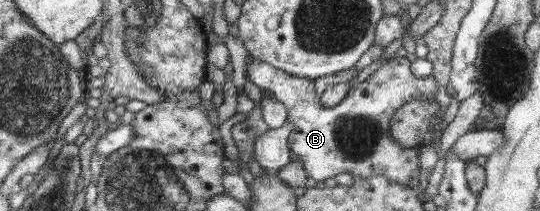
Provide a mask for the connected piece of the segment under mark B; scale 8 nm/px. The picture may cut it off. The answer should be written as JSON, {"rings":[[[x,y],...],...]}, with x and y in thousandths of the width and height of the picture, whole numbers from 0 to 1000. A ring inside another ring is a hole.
{"rings":[[[467,275],[454,351],[465,398],[530,507],[530,573],[543,583],[543,621],[531,654],[533,701],[550,735],[576,848],[600,858],[639,815],[669,844],[706,825],[717,853],[769,896],[780,848],[778,692],[739,697],[739,678],[724,659],[724,545],[761,474],[806,460],[809,393],[798,360],[772,374],[757,313],[754,275],[722,275],[676,384],[648,408],[639,460],[617,507],[591,488],[593,455],[581,441],[580,384],[533,355],[487,284]]]}

